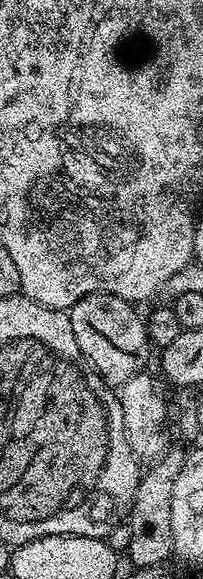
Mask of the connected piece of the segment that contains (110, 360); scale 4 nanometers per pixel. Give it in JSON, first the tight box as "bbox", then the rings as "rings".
{"bbox":[69,294,149,389],"rings":[[[100,294],[87,295],[69,309],[73,337],[77,337],[84,360],[115,389],[146,368],[143,366],[147,363],[149,352],[147,325],[135,311],[138,310],[121,297]]]}

